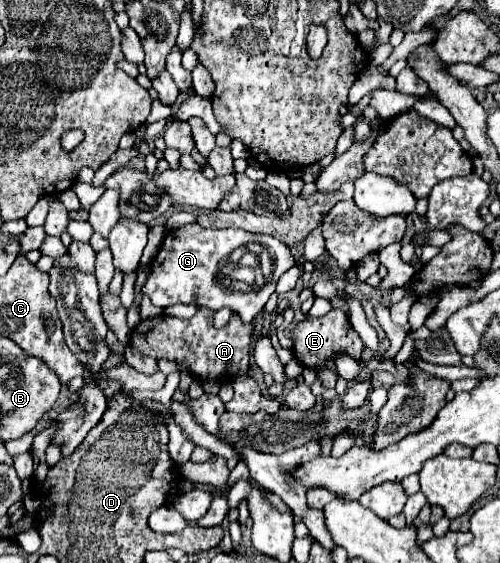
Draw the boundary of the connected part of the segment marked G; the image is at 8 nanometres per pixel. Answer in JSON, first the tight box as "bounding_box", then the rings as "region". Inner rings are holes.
{"bounding_box":[142,222,294,322],"region":[[[198,222],[186,224],[178,230],[170,230],[162,242],[160,252],[156,258],[150,262],[150,272],[144,282],[142,296],[148,296],[154,306],[158,308],[168,308],[172,304],[196,304],[196,306],[206,306],[210,310],[218,308],[232,308],[236,314],[240,314],[242,322],[252,322],[268,298],[272,296],[278,278],[294,266],[294,256],[288,250],[288,246],[282,246],[276,238],[270,238],[266,234],[250,234],[244,230],[236,228],[226,228],[226,230],[212,230],[212,228],[202,228]],[[250,242],[258,242],[260,246],[268,248],[272,264],[274,264],[274,274],[272,280],[266,282],[262,288],[252,290],[252,292],[224,292],[226,288],[222,286],[218,278],[218,266],[240,246],[246,246]]]}

